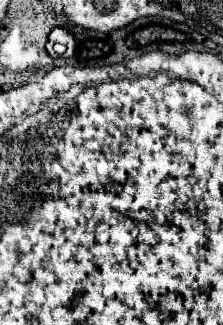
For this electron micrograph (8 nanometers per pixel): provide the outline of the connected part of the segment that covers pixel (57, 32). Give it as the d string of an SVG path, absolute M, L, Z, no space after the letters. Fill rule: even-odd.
M54 27L50 31L46 51L48 51L50 57L64 57L64 59L72 57L74 51L76 51L76 43L74 43L72 33L64 27Z

